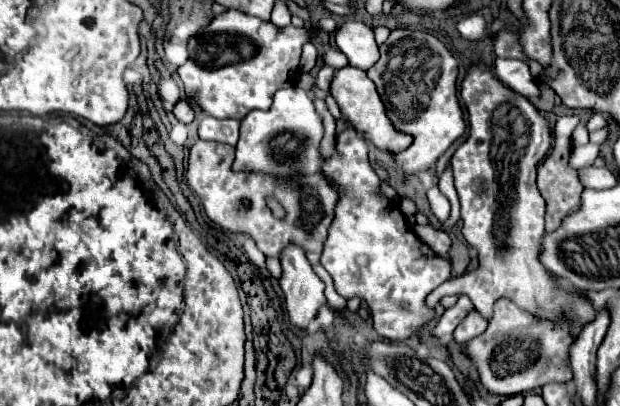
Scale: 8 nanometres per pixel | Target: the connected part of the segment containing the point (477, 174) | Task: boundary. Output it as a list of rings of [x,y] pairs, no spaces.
[[[477,64],[469,70],[461,84],[461,100],[469,112],[469,138],[455,150],[451,158],[451,168],[455,176],[455,188],[461,200],[463,236],[467,244],[477,252],[479,268],[469,274],[463,274],[461,278],[441,284],[427,296],[426,304],[429,308],[435,308],[438,300],[446,295],[467,294],[477,312],[485,320],[491,320],[493,304],[499,298],[507,298],[537,320],[569,322],[573,332],[571,336],[573,340],[577,340],[583,326],[589,324],[597,316],[597,312],[583,294],[583,290],[575,288],[573,284],[563,284],[539,260],[543,248],[541,240],[545,234],[545,200],[535,184],[535,168],[545,158],[553,142],[547,120],[541,118],[537,108],[527,98],[501,84],[493,76],[491,68],[487,68],[485,64]]]

